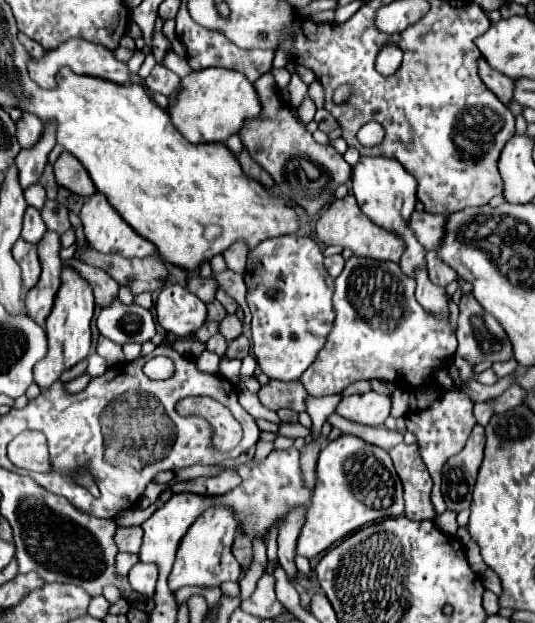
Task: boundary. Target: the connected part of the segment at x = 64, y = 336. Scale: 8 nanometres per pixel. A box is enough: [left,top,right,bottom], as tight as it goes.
[33,263,93,389]

